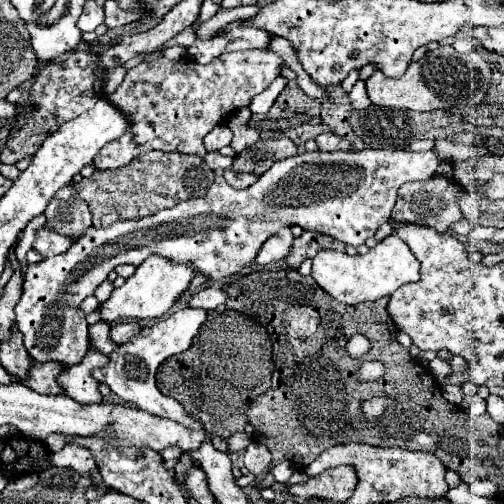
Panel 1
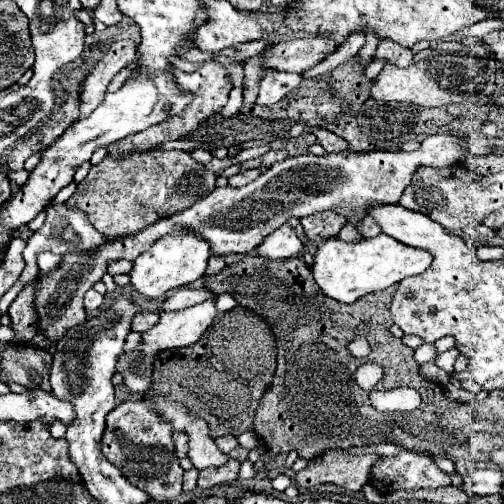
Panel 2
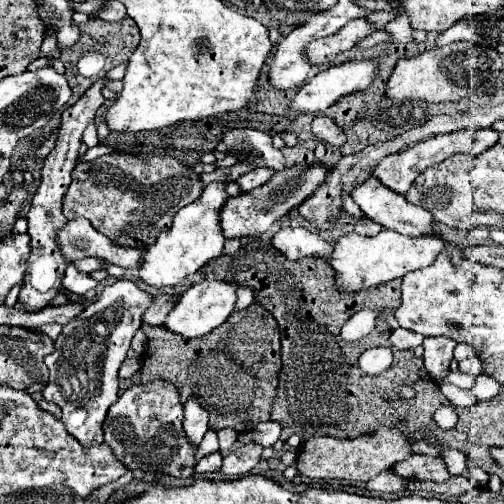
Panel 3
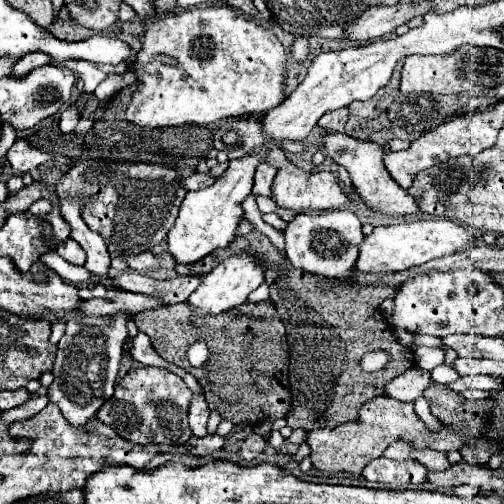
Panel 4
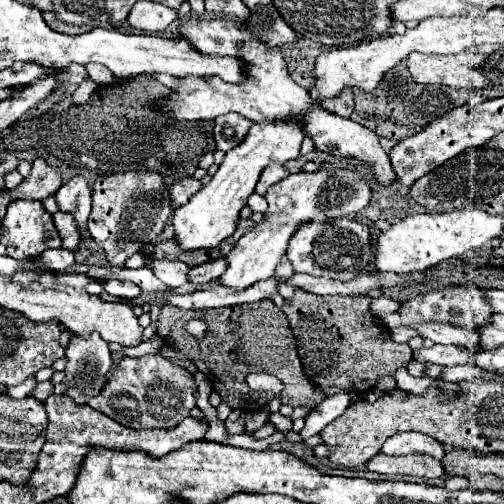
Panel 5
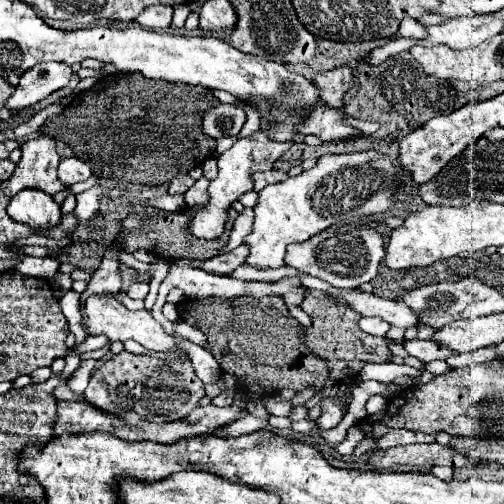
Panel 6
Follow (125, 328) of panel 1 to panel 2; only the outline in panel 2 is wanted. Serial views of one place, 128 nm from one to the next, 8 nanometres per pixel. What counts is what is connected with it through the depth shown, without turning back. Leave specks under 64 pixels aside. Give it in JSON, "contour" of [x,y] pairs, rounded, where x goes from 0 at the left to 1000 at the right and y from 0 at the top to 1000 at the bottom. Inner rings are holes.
{"contour":[[[278,619],[278,623],[270,623],[266,627],[266,643],[262,643],[262,655],[266,659],[290,659],[294,651],[302,651],[302,647],[310,647],[310,639],[317,635],[317,623],[290,623],[290,619]]]}

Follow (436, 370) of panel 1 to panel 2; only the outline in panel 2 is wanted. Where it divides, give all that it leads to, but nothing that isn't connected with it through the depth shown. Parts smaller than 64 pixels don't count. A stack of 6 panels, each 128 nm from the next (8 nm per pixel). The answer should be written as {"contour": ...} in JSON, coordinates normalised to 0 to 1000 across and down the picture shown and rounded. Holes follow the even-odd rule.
{"contour":[[[897,690],[897,694],[889,694],[889,698],[881,698],[881,702],[873,702],[869,710],[865,710],[865,722],[873,726],[873,730],[881,730],[885,738],[901,738],[901,718],[905,718],[905,710],[913,706],[913,698],[905,694],[905,690]]]}

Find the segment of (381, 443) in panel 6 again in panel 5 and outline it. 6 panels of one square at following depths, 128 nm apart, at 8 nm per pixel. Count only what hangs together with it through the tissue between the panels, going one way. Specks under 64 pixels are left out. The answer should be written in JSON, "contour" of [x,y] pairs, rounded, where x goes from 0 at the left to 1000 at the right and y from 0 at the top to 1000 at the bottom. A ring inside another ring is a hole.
{"contour":[[[794,857],[774,865],[762,885],[758,885],[762,901],[817,901],[817,897],[837,897],[837,901],[853,901],[861,909],[877,909],[881,905],[881,889],[873,877],[865,877],[857,865],[833,861],[833,857]]]}

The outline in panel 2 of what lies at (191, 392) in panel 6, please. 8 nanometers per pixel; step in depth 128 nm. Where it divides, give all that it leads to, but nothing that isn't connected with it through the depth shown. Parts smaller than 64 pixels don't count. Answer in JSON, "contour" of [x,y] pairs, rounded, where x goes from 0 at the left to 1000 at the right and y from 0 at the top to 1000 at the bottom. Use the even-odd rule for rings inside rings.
{"contour":[[[282,790],[270,798],[250,794],[238,806],[230,806],[210,829],[202,897],[278,972],[286,972],[310,992],[341,992],[361,976],[365,933],[357,929],[345,873],[341,873],[345,849],[325,829],[317,829],[313,817],[302,813],[306,810],[302,802],[306,798],[298,790],[294,794]]]}

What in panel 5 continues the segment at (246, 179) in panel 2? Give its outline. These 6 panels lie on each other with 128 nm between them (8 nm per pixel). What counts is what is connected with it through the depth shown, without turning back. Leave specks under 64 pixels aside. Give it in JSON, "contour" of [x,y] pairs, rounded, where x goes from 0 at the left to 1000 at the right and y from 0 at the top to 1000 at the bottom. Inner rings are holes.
{"contour":[[[536,325],[532,333],[524,333],[524,341],[520,341],[516,357],[512,357],[508,381],[512,381],[516,389],[520,389],[520,385],[528,385],[532,369],[540,369],[540,365],[548,365],[548,361],[563,357],[567,349],[571,349],[571,337],[567,337],[567,329],[556,329],[556,325]]]}

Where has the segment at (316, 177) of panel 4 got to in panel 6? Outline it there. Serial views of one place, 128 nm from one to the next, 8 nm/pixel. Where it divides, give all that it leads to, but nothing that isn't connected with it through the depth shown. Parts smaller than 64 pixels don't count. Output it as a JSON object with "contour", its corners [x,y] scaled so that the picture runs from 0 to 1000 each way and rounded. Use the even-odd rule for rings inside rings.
{"contour":[[[734,294],[698,306],[643,306],[631,313],[623,333],[563,361],[532,365],[512,385],[512,405],[504,409],[504,452],[484,476],[496,488],[488,520],[516,536],[556,532],[563,528],[571,484],[607,480],[663,444],[698,440],[698,433],[774,421],[798,401],[790,393],[794,373],[802,377],[802,389],[825,385],[817,345],[810,345],[790,317],[778,321],[754,298]]]}

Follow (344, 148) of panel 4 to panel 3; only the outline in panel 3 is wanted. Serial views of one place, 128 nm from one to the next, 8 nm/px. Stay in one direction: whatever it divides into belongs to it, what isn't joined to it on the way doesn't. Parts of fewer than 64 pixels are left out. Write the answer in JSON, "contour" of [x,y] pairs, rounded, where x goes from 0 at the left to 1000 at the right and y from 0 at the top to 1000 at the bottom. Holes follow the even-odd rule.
{"contour":[[[730,349],[718,365],[698,373],[698,393],[702,401],[714,409],[714,417],[722,421],[726,433],[758,444],[762,452],[786,456],[794,464],[810,464],[810,468],[837,468],[857,456],[857,425],[833,409],[821,409],[817,401],[810,401],[798,385],[786,385],[782,377],[774,377],[770,369],[762,369],[750,353]]]}

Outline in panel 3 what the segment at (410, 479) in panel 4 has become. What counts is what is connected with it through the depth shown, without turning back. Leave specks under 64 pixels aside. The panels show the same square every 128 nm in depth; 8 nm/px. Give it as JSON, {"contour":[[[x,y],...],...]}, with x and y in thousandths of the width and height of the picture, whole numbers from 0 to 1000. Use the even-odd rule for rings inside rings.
{"contour":[[[770,929],[770,933],[754,937],[750,944],[734,948],[734,952],[726,956],[726,968],[730,968],[730,972],[746,972],[746,976],[794,980],[794,976],[802,976],[802,968],[810,964],[810,956],[813,956],[810,948],[786,940],[778,929]]]}

